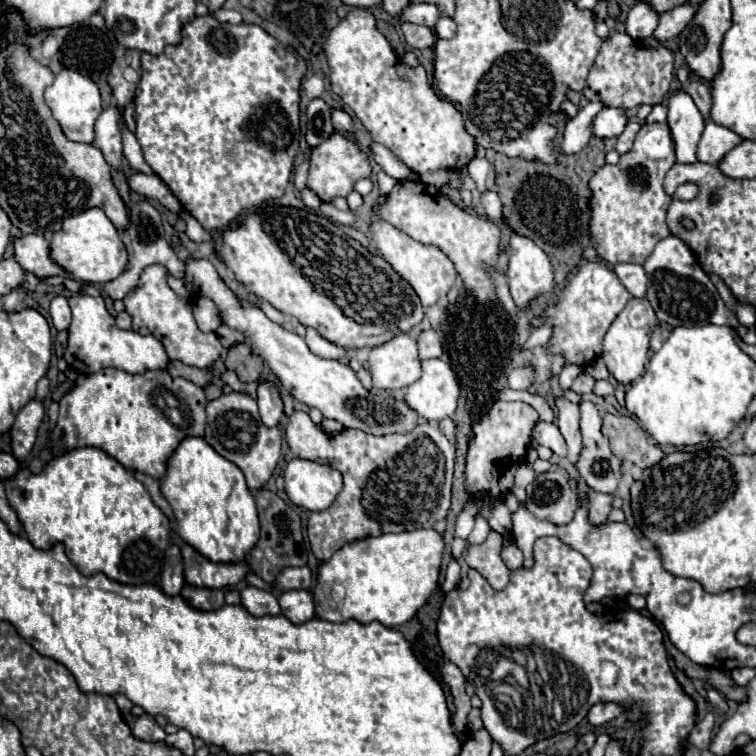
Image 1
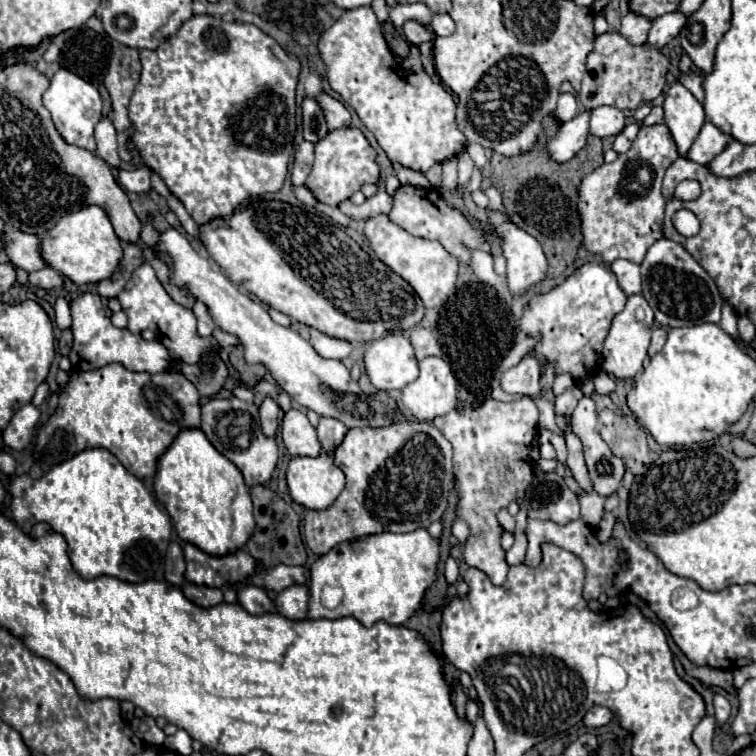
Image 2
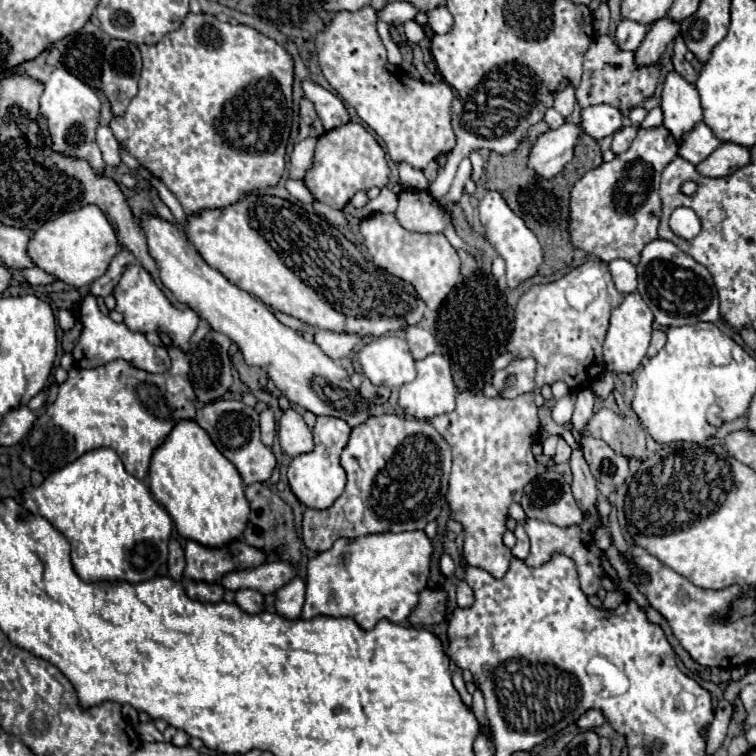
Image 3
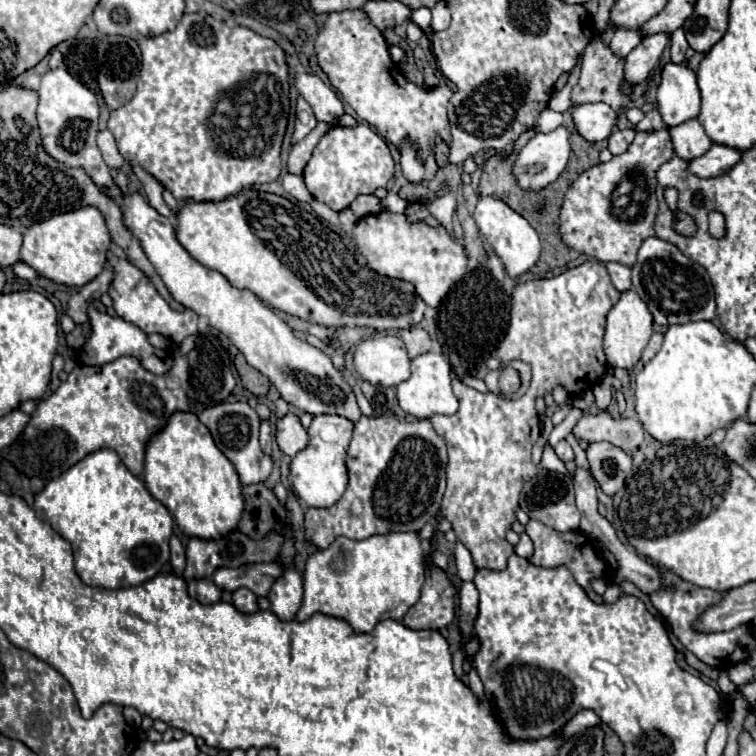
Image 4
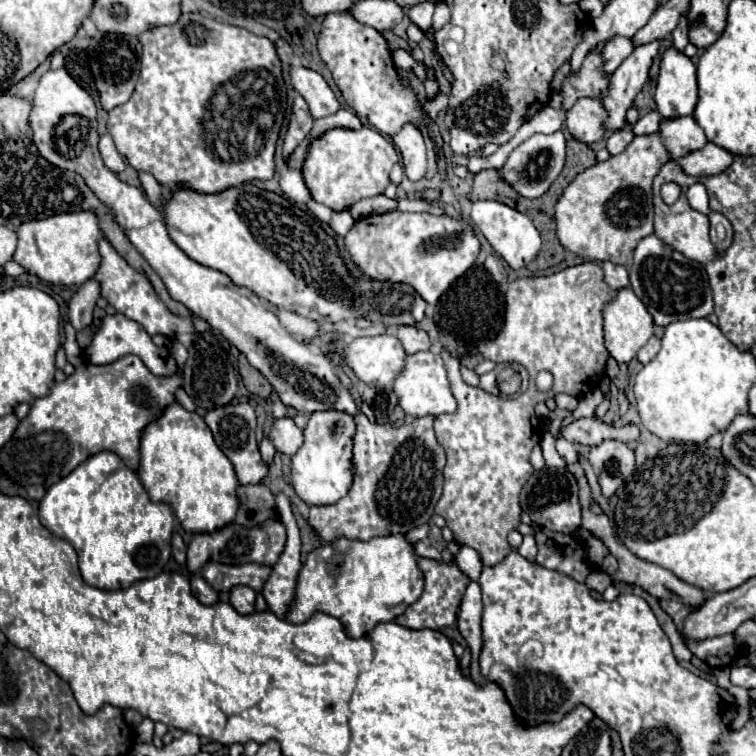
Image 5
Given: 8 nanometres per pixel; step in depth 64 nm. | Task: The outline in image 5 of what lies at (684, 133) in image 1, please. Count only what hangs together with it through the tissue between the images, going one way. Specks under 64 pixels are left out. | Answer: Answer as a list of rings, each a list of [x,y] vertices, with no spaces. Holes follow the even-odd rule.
[[[674,46],[662,54],[654,100],[662,118],[690,116],[698,102],[696,66]]]

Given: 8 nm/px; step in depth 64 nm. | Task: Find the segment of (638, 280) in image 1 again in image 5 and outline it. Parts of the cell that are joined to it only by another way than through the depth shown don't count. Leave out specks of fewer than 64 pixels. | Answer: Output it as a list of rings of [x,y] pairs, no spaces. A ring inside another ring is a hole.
[[[604,262],[602,268],[604,268],[604,282],[612,290],[620,290],[620,288],[630,286],[630,282],[628,282],[628,270],[624,266],[618,266],[618,264],[612,264],[612,262]]]

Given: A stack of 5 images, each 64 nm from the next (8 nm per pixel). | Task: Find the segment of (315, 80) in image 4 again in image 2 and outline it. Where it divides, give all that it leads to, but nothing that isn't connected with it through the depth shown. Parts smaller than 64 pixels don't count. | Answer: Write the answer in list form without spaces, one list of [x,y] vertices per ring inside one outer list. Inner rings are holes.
[[[320,92],[314,100],[320,104],[320,108],[324,112],[324,118],[328,120],[328,128],[330,130],[336,130],[336,128],[342,128],[342,126],[348,126],[350,124],[350,118],[348,118],[350,112],[346,110],[346,106],[342,102],[334,100],[326,92]]]

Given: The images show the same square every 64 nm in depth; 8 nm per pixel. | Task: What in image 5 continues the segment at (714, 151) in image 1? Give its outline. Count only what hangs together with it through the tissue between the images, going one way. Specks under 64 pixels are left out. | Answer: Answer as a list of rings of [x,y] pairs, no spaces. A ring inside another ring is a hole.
[[[680,116],[672,120],[662,118],[658,132],[674,160],[682,158],[688,152],[700,150],[708,142],[702,128],[696,124],[692,116]]]

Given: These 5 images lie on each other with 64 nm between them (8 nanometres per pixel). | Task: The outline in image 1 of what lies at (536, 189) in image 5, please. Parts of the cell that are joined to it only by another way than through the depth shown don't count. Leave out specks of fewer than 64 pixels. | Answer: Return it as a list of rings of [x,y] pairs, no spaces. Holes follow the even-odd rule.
[[[588,102],[588,104],[584,104],[580,108],[580,112],[572,120],[568,120],[564,136],[562,136],[562,142],[560,142],[560,152],[562,154],[566,154],[566,156],[576,154],[588,144],[588,140],[592,136],[594,116],[602,108],[604,108],[602,102]]]

